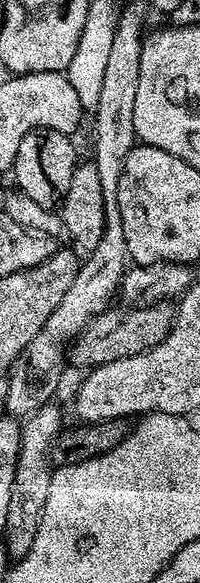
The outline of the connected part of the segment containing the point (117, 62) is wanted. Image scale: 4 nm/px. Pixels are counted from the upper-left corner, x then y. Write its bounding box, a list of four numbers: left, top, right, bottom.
[27,30,141,370]

